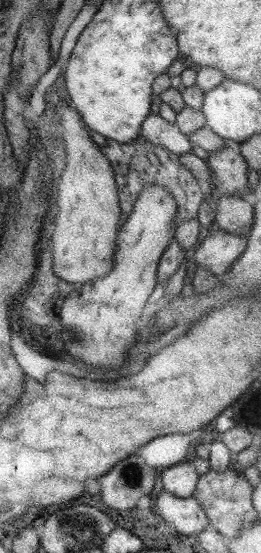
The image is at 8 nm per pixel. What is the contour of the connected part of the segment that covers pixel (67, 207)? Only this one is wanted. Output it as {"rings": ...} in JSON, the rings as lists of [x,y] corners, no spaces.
{"rings":[[[61,102],[57,105],[55,123],[62,130],[65,168],[52,187],[56,215],[49,245],[53,274],[76,286],[108,273],[113,264],[114,240],[121,226],[113,171],[81,122],[72,106]]]}

